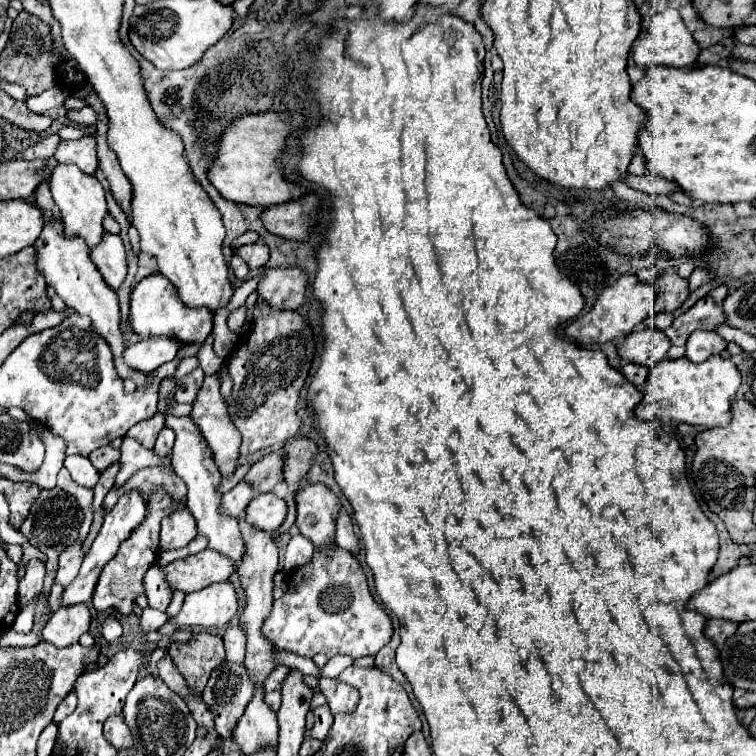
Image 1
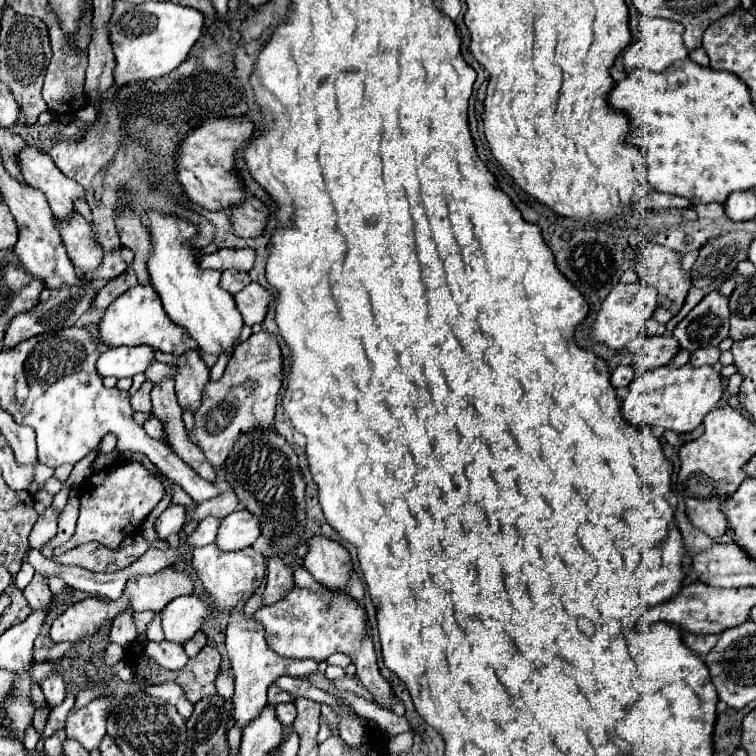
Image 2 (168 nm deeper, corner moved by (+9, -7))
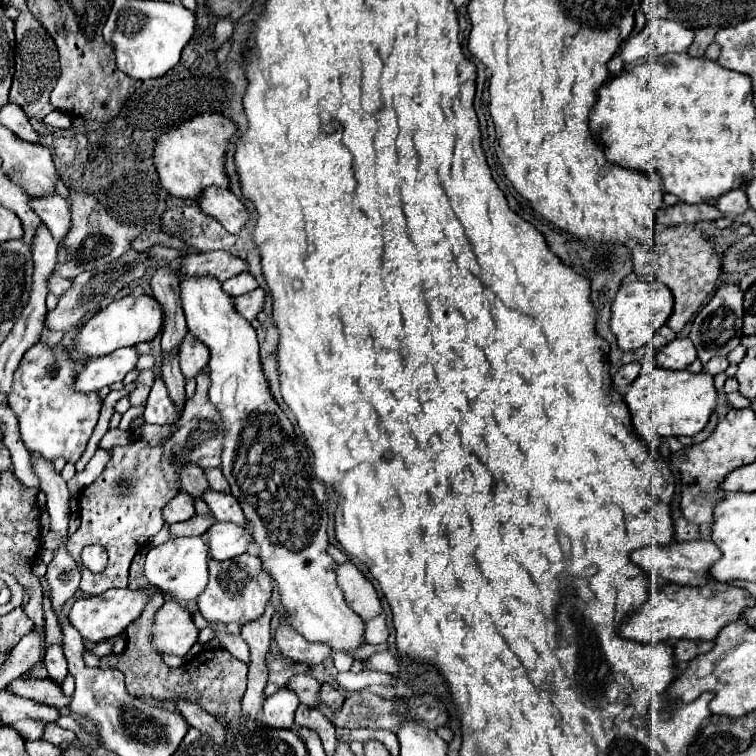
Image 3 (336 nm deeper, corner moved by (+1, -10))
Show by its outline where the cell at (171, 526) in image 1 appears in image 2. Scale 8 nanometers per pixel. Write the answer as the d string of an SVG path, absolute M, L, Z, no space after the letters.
M171 504L157 520L155 520L155 532L159 540L167 540L173 534L179 534L185 524L185 508Z

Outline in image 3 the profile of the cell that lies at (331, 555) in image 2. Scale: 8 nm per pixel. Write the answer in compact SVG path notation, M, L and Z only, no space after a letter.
M353 563L337 565L337 579L339 579L339 587L343 587L349 607L363 621L371 621L383 613L381 599L375 587L363 577L363 573Z

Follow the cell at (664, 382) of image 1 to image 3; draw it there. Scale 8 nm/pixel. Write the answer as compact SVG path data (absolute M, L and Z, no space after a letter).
M655 367L649 375L639 375L625 393L625 401L631 413L633 429L643 441L659 437L681 437L697 435L709 421L713 407L717 403L717 389L713 387L713 377L707 373L671 371Z

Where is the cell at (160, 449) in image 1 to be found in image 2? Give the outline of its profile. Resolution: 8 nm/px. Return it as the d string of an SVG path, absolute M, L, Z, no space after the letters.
M151 414L151 418L143 424L143 428L145 428L145 432L151 436L151 438L155 438L155 440L163 440L165 436L165 432L163 432L163 424L159 424L159 420Z

